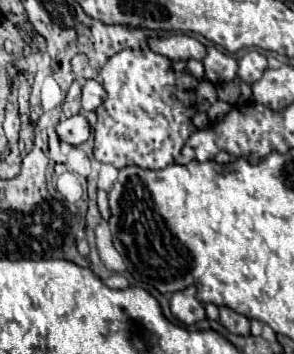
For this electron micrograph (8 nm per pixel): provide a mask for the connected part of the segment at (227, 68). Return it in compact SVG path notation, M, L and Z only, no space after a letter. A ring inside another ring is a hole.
M209 47L207 55L203 59L205 65L205 79L213 85L223 85L235 79L237 75L237 59L229 53L219 51L217 47Z

